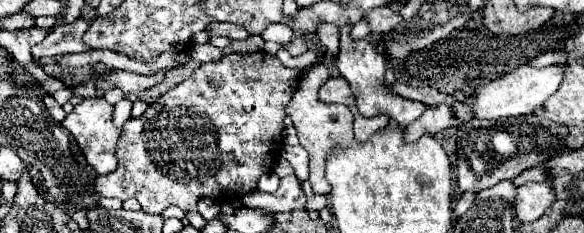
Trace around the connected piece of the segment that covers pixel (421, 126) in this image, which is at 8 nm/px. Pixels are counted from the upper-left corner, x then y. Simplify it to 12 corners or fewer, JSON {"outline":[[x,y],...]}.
{"outline":[[427,108],[403,130],[403,140],[415,142],[457,126],[453,112]]}

